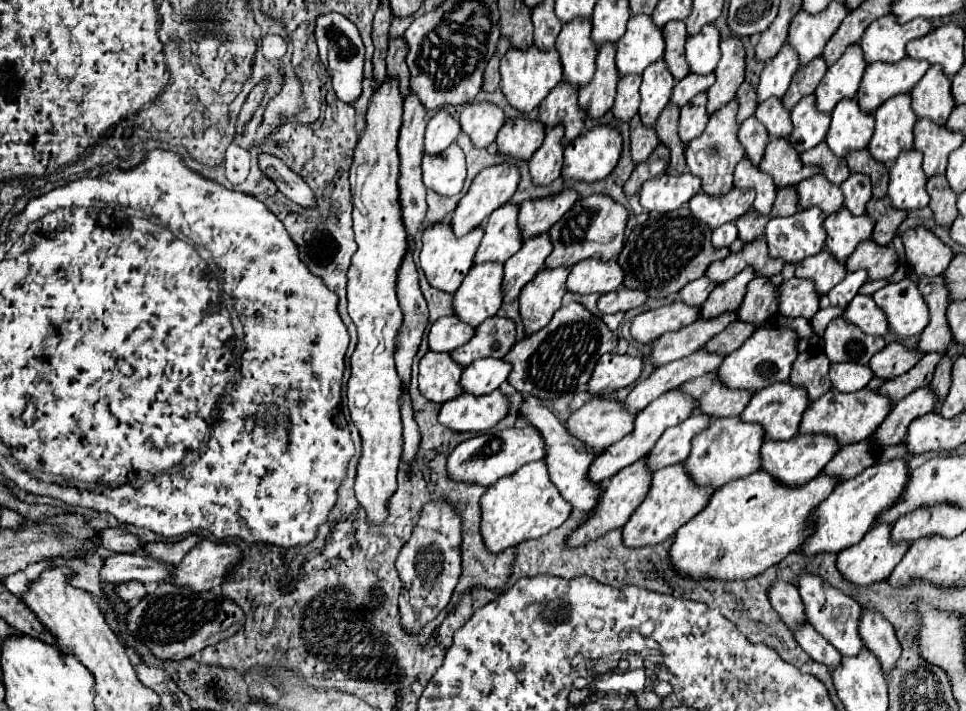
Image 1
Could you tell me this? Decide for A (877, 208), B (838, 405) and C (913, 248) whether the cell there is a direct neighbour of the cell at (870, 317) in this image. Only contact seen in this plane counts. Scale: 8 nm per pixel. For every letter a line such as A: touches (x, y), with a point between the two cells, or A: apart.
A: apart
B: apart
C: apart

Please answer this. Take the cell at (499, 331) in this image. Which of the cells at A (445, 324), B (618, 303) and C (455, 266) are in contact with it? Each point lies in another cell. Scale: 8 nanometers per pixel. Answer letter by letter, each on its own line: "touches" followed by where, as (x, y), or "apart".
A: touches (465, 342)
B: apart
C: apart

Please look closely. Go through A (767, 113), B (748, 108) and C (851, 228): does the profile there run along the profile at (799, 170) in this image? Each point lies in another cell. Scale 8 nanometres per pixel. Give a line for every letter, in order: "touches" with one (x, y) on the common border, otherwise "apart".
A: touches (778, 138)
B: apart
C: apart

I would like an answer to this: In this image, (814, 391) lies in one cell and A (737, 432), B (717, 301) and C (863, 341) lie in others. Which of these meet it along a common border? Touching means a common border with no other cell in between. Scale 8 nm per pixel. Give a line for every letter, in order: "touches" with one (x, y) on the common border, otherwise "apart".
A: apart
B: apart
C: touches (826, 356)

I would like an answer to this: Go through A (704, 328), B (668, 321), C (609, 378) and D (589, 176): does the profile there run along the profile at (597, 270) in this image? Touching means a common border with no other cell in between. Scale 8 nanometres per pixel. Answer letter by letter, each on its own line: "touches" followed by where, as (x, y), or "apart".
A: apart
B: apart
C: apart
D: apart

